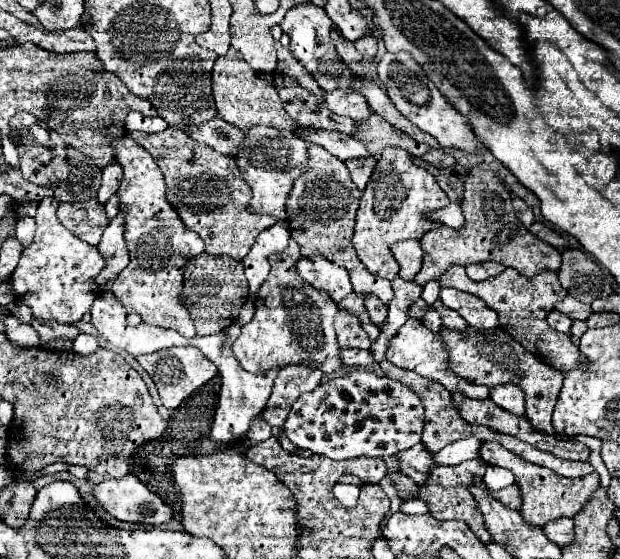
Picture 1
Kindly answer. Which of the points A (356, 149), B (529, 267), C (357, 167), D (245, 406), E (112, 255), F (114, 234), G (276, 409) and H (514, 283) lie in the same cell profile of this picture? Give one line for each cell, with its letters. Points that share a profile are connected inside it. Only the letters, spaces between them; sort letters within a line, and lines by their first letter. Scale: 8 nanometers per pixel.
A
B
C
D
E F
G
H

